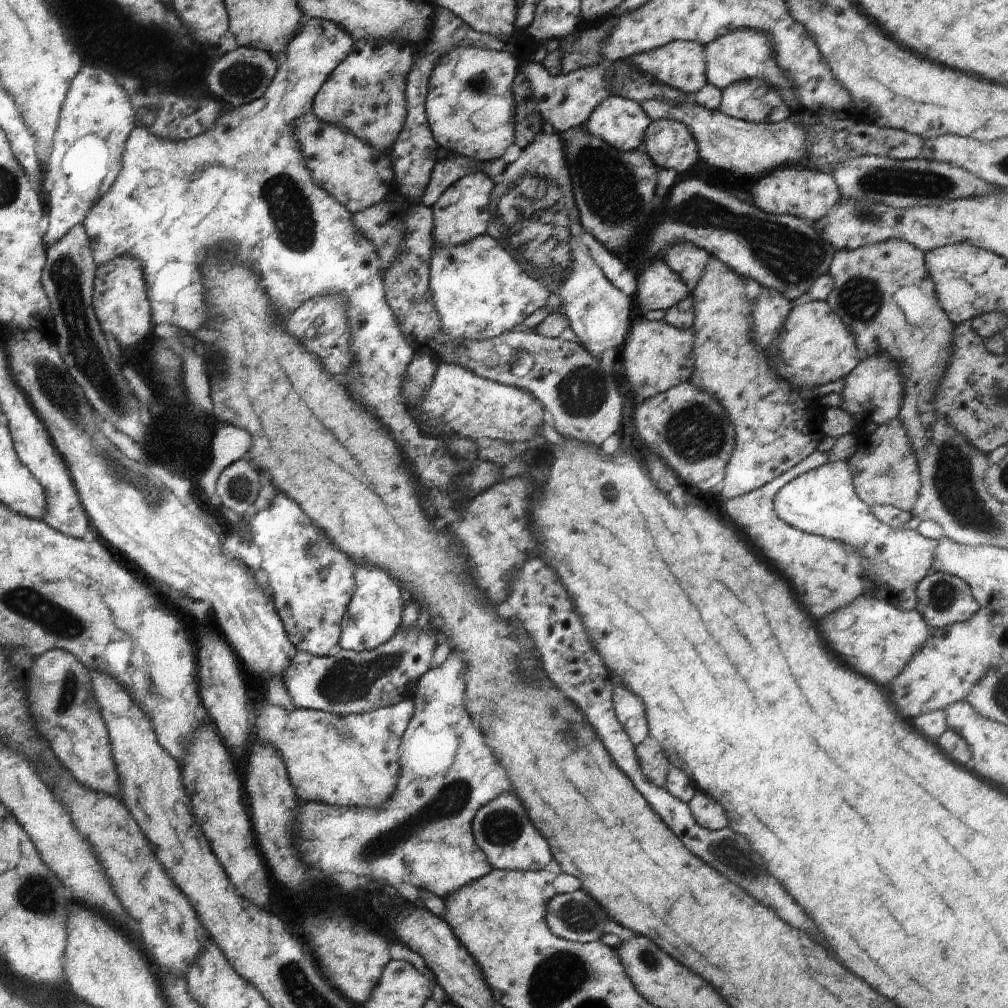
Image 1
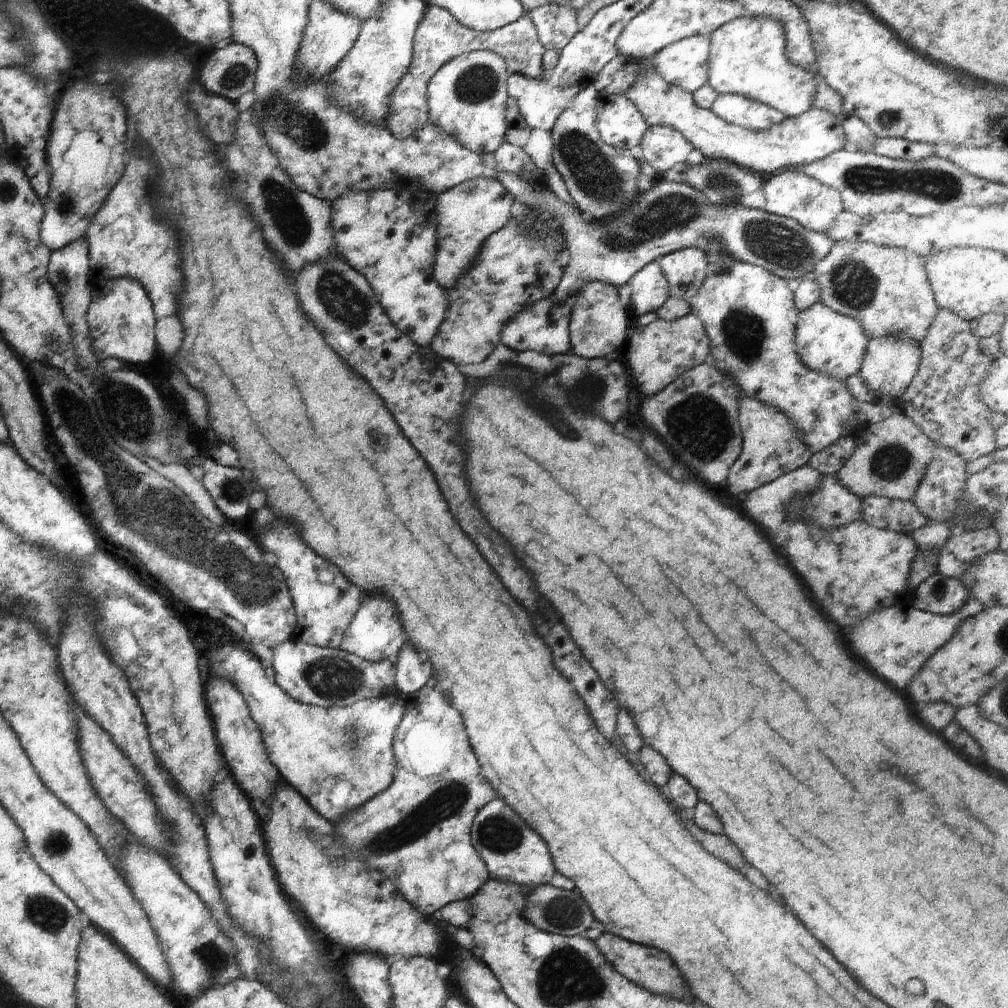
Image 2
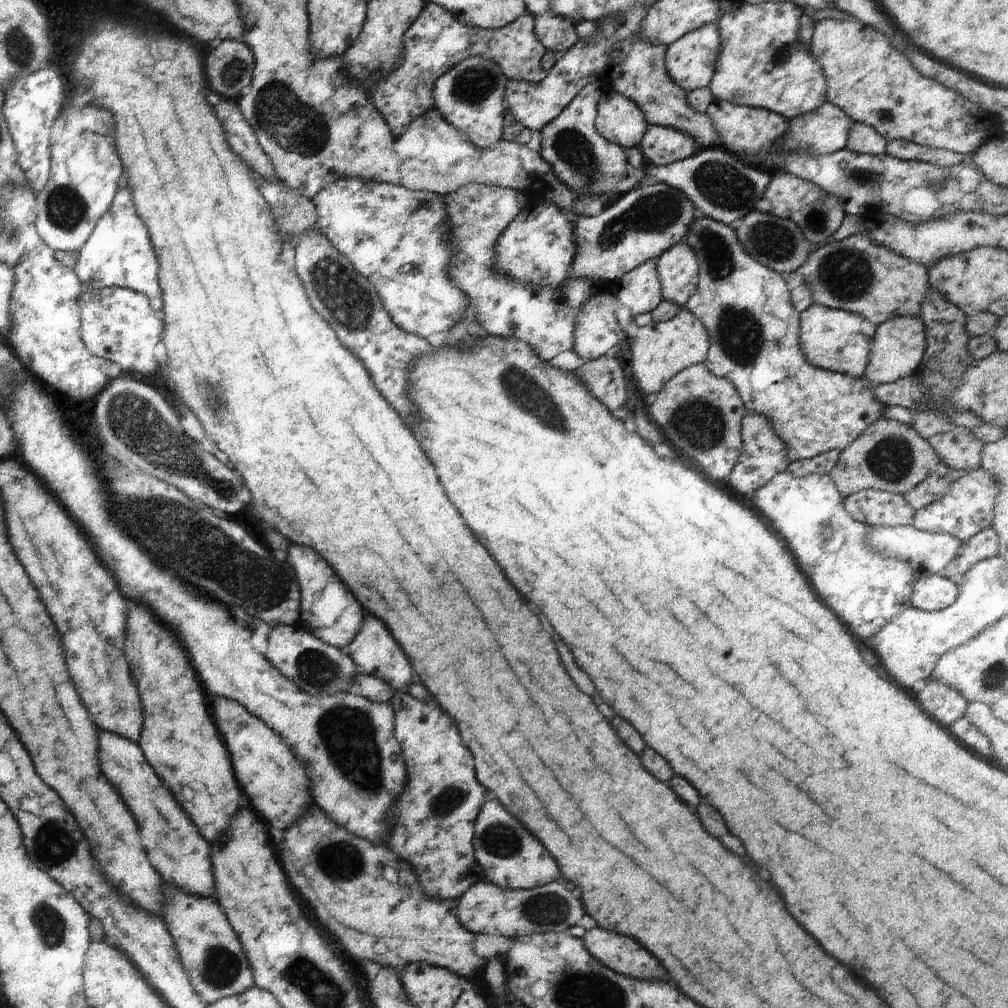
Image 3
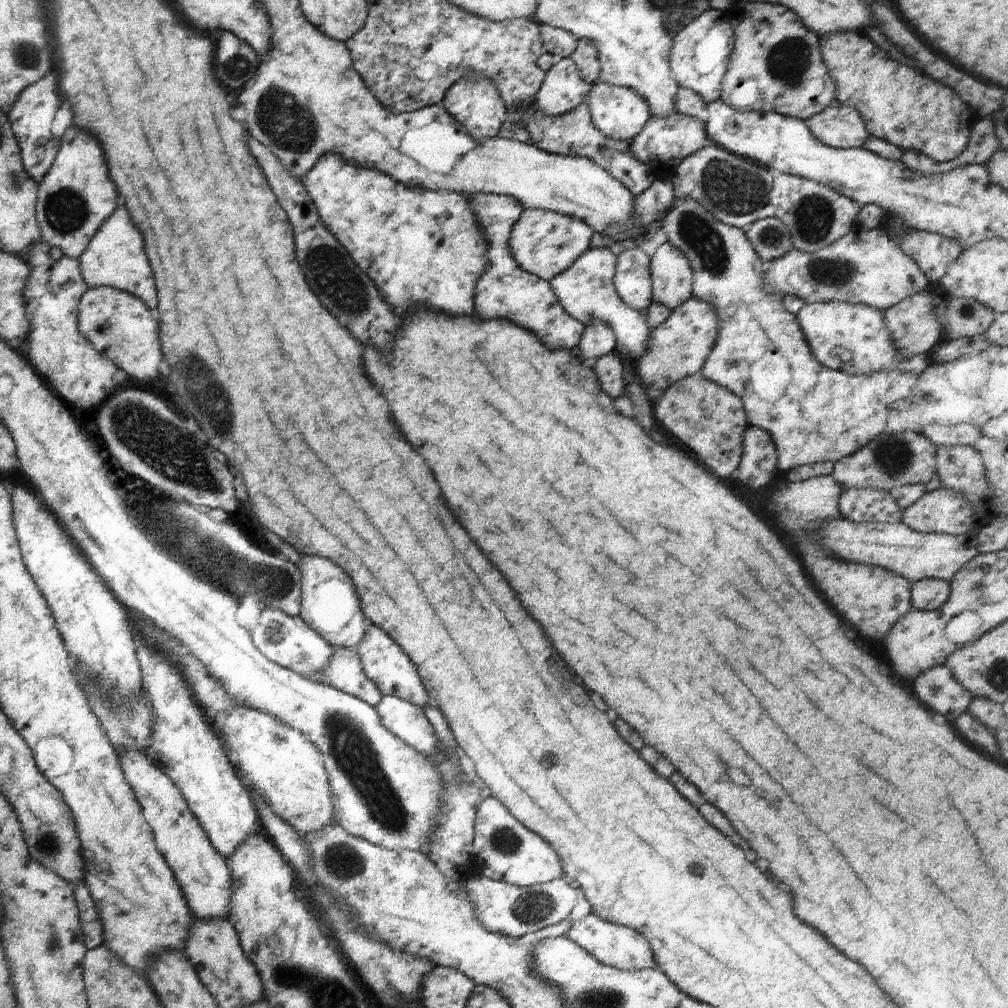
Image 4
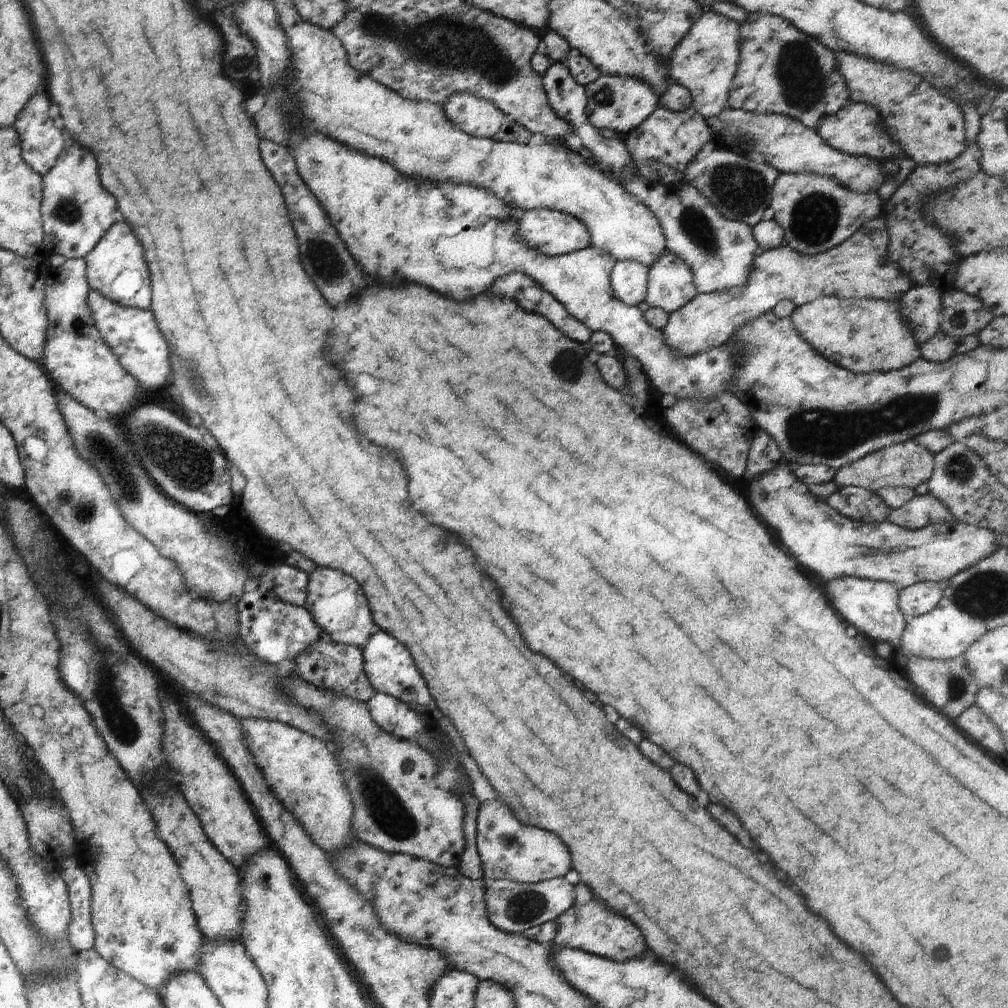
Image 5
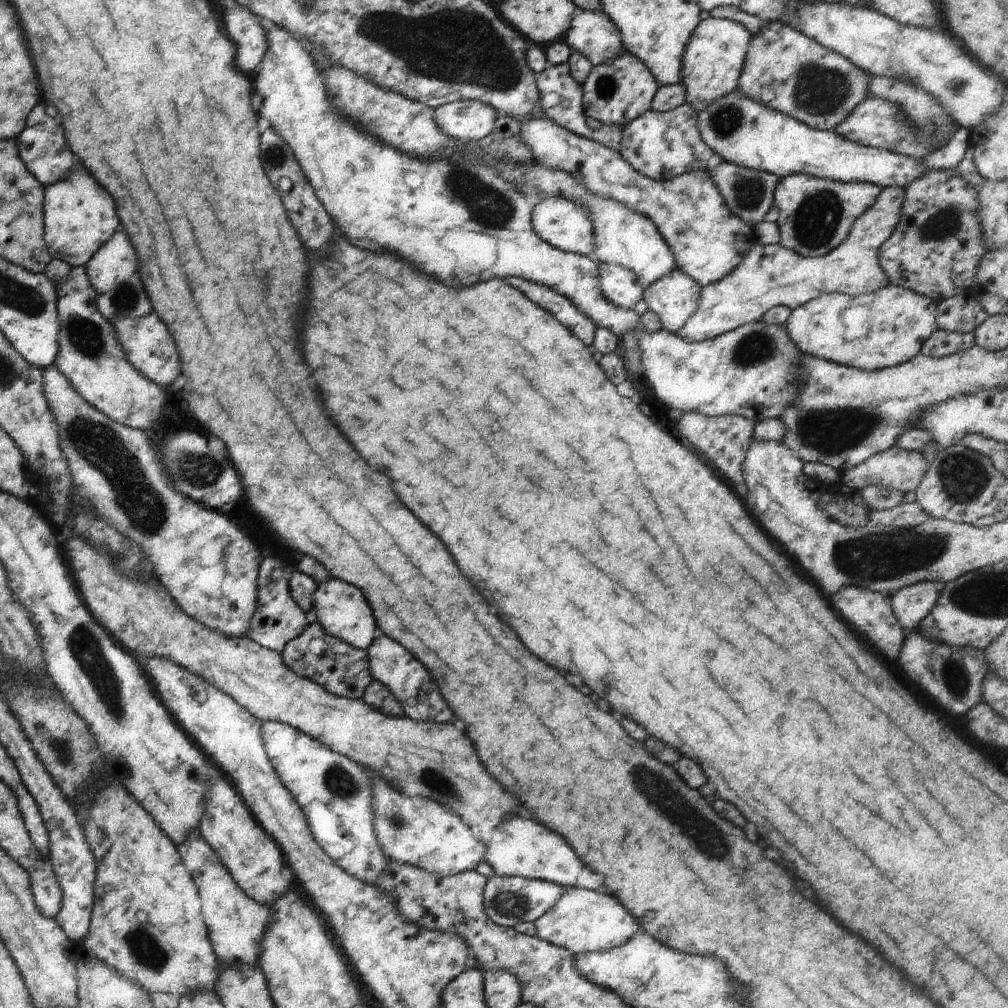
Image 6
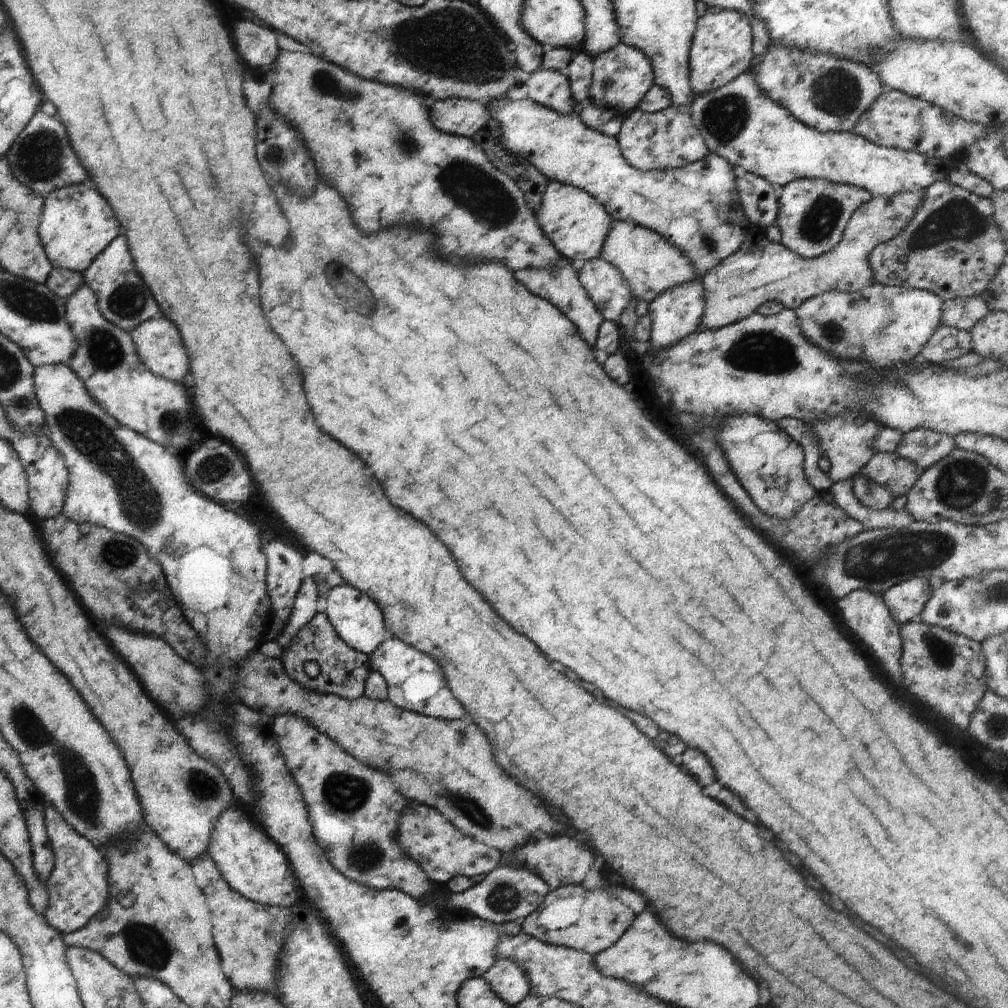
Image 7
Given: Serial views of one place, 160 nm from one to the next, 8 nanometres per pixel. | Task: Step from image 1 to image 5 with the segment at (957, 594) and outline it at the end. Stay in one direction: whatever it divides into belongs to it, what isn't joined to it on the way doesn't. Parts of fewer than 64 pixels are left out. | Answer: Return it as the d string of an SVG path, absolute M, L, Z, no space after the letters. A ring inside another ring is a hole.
M921 581L900 589L898 607L905 618L916 617L932 611L942 595L939 582Z

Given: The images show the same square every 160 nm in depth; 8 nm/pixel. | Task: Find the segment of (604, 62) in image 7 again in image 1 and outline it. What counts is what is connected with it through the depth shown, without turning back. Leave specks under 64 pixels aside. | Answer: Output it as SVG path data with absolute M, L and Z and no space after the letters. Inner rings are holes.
M609 95L584 122L584 129L618 151L640 148L649 117L637 101Z

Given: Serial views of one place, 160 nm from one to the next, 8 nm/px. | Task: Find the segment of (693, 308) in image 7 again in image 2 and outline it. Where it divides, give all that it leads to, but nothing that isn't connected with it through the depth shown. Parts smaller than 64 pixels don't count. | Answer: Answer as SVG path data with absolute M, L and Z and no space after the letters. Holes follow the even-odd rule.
M697 247L679 249L656 259L668 284L668 296L686 303L697 294L706 274L706 256Z

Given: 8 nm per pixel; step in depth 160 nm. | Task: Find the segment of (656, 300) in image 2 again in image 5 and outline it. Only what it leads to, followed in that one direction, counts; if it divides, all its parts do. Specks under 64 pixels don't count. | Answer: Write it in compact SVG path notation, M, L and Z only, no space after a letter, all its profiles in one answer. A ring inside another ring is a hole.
M615 261L609 282L614 295L625 305L636 307L644 300L648 267L639 261Z

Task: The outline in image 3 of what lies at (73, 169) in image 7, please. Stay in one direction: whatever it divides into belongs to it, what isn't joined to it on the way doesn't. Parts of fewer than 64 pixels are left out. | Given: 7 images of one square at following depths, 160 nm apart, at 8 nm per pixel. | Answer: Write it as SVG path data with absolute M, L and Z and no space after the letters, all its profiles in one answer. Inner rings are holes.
M37 69L32 73L21 73L2 89L2 115L9 136L13 141L17 166L23 171L23 178L34 193L38 193L47 182L50 167L49 127L60 114L63 104L63 86L57 74Z

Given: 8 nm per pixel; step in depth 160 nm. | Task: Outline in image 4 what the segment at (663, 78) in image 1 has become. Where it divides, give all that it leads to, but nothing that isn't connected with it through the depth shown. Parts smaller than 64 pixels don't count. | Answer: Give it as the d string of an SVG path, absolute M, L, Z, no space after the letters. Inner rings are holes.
M707 9L672 36L668 67L679 87L696 92L705 104L720 98L720 84L733 46L733 31L724 11Z

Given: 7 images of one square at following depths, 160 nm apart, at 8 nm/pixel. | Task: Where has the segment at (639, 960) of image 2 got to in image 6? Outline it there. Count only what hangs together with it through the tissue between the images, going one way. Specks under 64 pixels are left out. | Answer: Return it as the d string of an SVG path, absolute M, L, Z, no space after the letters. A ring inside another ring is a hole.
M565 887L559 900L533 921L535 936L555 946L567 949L573 955L609 950L625 944L639 930L635 918L607 894L597 894L589 889Z

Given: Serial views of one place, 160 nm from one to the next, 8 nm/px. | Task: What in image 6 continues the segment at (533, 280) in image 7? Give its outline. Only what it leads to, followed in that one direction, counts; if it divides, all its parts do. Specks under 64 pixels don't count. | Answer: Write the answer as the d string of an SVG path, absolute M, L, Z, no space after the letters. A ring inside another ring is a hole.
M505 277L502 281L515 287L515 290L527 296L539 308L549 312L560 326L567 328L575 338L581 340L583 345L590 346L593 343L595 324L587 316L583 316L579 308L575 308L575 304L571 304L571 300L567 300L563 294L543 284L536 284L519 277Z

